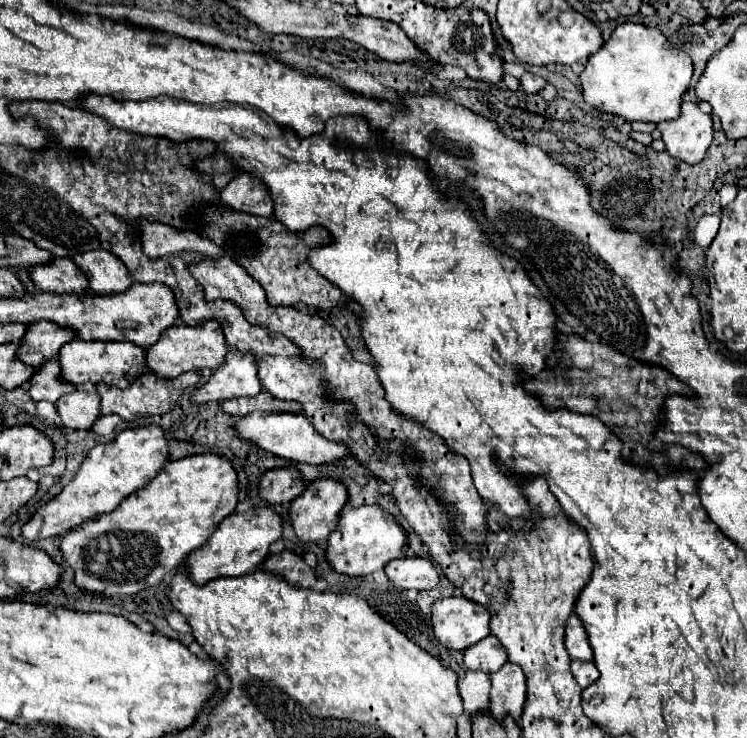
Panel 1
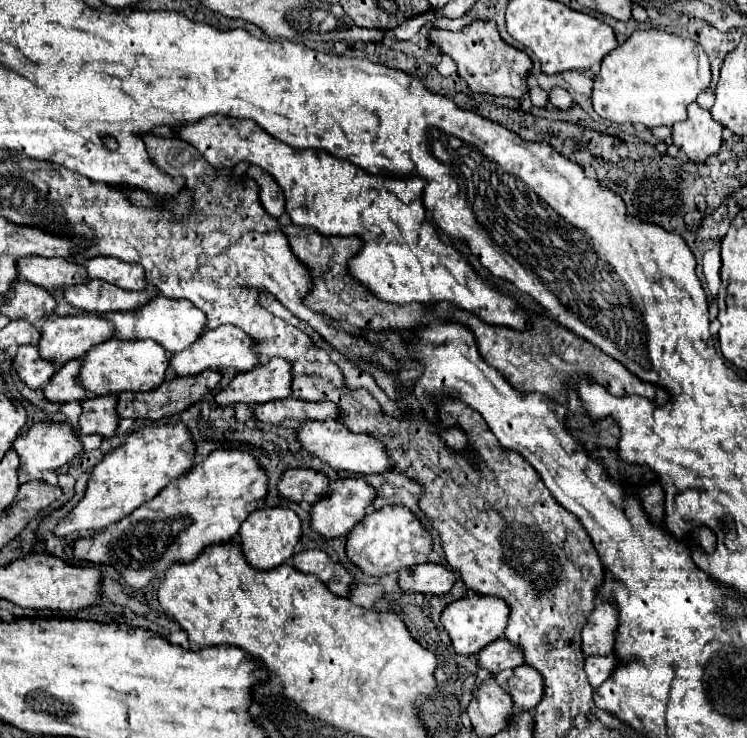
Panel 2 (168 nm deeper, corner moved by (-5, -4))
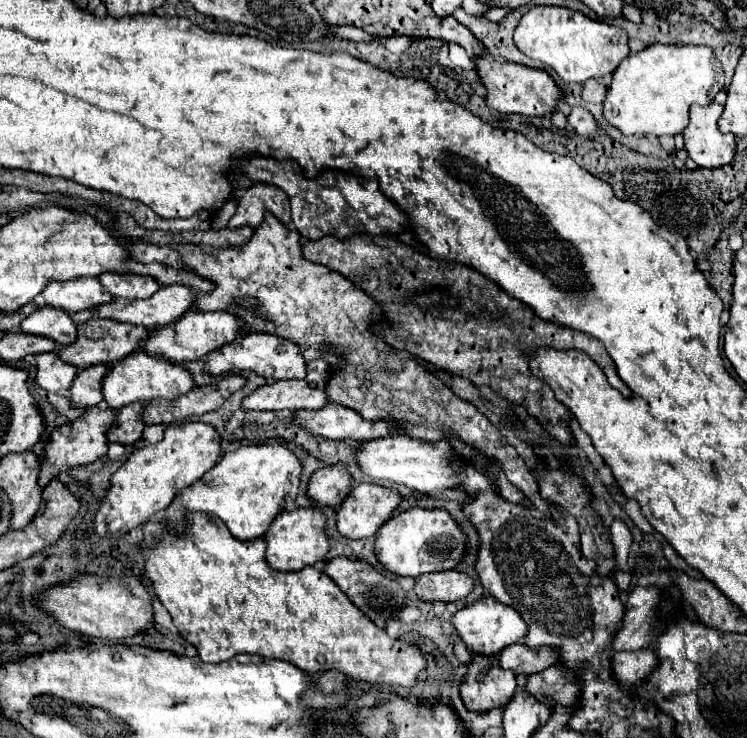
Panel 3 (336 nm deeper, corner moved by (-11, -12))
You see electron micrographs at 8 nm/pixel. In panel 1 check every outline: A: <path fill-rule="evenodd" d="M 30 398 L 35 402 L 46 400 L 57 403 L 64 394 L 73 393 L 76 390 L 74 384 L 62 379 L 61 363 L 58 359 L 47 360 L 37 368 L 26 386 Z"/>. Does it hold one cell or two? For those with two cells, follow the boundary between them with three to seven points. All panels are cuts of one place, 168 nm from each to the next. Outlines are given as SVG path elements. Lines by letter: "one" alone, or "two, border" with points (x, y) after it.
A: one

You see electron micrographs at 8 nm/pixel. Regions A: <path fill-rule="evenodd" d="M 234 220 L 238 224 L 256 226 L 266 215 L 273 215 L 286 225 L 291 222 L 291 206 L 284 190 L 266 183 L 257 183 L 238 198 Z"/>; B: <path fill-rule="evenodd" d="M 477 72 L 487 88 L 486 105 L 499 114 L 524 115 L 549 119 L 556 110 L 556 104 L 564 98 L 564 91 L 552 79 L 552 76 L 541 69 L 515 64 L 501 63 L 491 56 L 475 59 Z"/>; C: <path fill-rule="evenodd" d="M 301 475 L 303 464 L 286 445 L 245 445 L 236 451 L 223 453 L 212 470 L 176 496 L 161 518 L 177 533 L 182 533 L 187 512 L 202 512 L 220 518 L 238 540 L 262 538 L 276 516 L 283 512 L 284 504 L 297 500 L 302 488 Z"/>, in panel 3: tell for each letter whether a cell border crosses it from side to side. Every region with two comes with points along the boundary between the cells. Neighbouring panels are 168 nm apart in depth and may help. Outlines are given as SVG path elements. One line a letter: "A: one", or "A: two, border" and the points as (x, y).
A: one
B: one
C: one

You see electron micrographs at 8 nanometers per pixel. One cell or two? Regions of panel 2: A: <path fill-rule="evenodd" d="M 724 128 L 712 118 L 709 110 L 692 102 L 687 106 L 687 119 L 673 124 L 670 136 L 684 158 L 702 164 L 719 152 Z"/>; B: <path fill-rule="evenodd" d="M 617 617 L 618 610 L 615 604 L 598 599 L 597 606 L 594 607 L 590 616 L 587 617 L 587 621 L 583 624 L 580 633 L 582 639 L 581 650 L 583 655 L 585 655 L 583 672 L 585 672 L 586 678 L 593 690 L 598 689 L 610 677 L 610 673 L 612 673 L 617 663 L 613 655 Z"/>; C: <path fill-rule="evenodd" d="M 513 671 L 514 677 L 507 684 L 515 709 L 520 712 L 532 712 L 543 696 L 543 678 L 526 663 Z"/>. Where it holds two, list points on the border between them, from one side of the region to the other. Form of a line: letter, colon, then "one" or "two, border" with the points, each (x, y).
A: one
B: two, border (612, 653), (588, 655), (585, 657)
C: one

